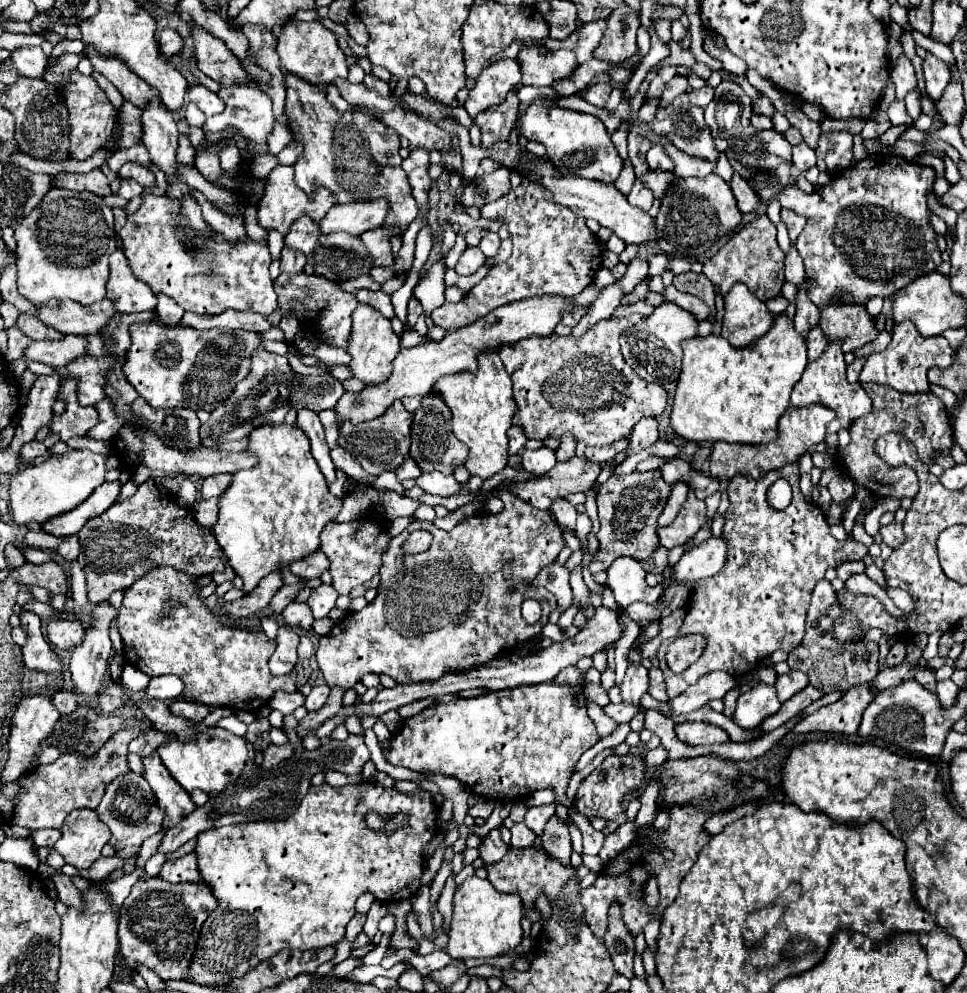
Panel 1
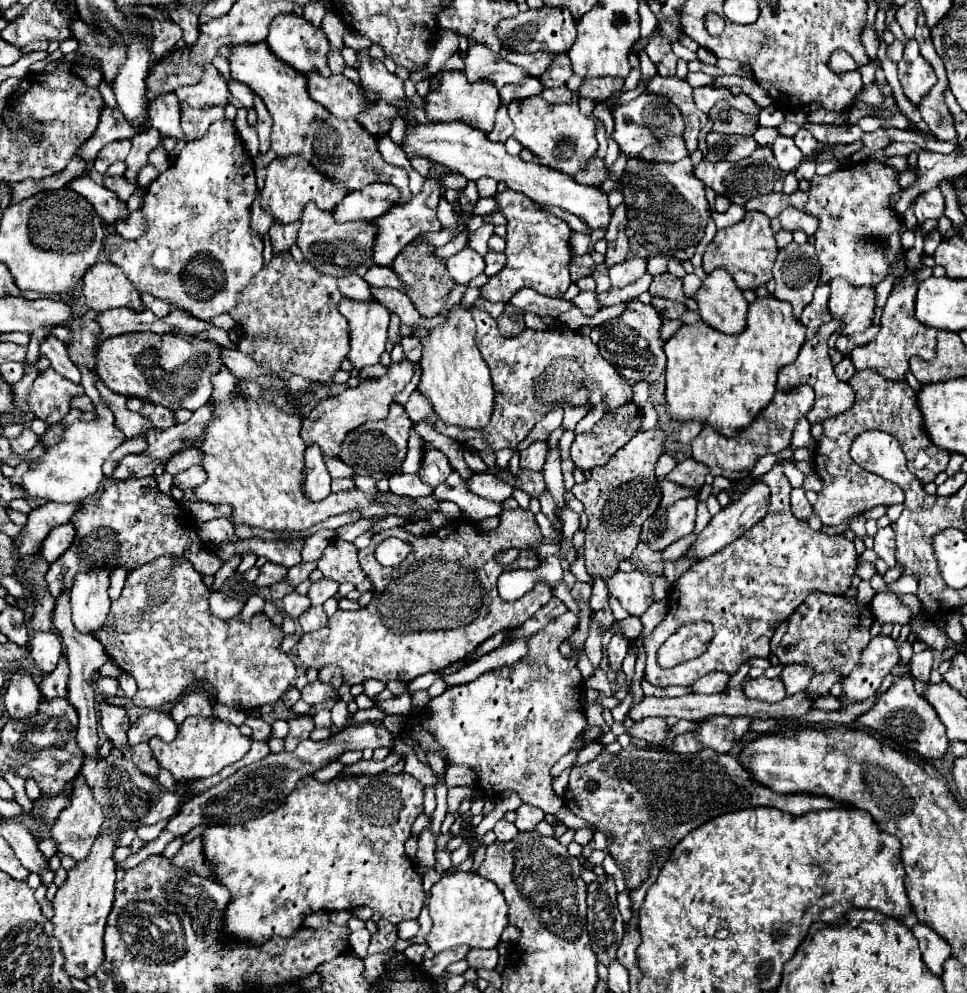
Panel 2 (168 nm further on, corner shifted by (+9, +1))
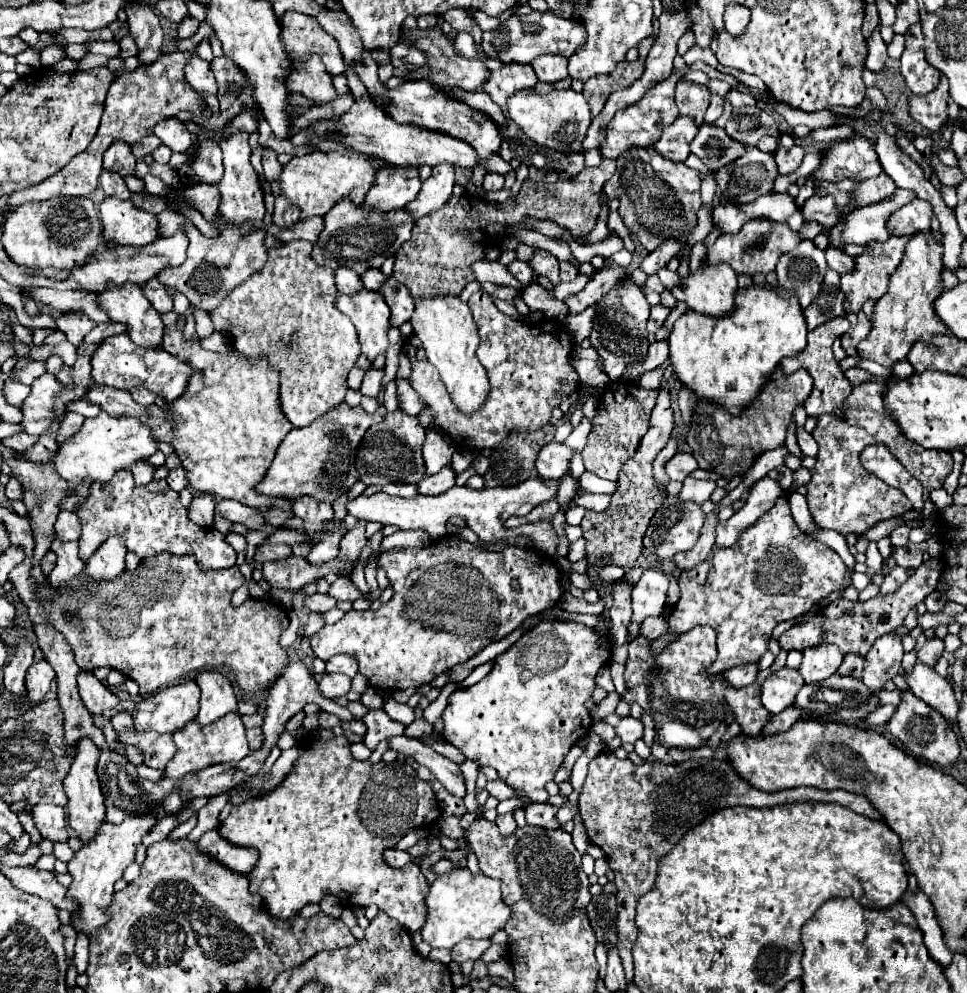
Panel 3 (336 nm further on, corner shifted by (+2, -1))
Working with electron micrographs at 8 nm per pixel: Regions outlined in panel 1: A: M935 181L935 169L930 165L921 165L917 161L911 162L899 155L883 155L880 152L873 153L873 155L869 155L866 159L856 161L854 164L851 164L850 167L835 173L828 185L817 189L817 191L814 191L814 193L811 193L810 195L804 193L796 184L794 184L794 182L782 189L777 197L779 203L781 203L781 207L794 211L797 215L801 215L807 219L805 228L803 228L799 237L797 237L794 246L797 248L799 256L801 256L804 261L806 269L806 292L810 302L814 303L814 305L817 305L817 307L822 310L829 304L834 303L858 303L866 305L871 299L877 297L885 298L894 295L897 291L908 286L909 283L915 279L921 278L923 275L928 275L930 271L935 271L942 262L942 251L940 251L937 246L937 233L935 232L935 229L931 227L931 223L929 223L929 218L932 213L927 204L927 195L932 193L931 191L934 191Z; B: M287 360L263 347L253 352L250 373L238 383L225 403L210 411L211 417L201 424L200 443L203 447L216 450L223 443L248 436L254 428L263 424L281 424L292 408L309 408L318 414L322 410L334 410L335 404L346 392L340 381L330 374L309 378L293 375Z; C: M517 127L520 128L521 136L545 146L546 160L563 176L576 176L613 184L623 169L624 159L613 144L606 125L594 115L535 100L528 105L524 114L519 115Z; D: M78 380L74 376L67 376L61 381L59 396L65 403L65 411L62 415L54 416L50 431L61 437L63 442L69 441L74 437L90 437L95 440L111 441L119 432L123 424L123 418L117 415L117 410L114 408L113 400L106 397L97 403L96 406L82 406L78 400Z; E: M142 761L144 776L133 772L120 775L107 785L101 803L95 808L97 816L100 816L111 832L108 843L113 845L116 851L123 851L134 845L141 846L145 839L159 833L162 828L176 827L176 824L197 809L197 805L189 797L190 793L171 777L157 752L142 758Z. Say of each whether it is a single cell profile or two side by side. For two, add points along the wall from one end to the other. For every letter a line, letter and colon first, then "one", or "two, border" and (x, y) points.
A: one
B: one
C: one
D: two, border (96, 406), (97, 421), (86, 435)
E: two, border (144, 776), (143, 778), (150, 786), (158, 807), (163, 812), (162, 827)

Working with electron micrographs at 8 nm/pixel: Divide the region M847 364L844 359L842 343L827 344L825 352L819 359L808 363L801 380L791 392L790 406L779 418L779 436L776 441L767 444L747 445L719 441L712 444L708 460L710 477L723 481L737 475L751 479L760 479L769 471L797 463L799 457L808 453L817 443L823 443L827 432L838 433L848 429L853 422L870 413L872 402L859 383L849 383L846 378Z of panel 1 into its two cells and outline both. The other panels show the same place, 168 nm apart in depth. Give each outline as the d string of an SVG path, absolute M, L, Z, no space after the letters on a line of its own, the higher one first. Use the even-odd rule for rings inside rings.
M834 342L827 344L823 355L819 359L813 360L813 363L808 363L801 380L795 384L795 388L791 392L790 406L797 409L809 405L829 407L836 414L834 421L831 421L829 431L838 433L842 429L849 430L849 427L851 427L856 419L870 413L872 402L862 385L847 381L847 366L842 343Z
M809 405L799 409L789 406L785 414L779 418L779 436L776 441L767 444L747 445L732 444L719 441L712 444L712 450L708 460L710 461L710 477L723 481L733 479L737 475L751 479L760 479L769 471L786 467L790 463L797 463L799 457L808 453L809 449L817 443L823 443L829 432L831 421L836 414L829 407L823 405Z

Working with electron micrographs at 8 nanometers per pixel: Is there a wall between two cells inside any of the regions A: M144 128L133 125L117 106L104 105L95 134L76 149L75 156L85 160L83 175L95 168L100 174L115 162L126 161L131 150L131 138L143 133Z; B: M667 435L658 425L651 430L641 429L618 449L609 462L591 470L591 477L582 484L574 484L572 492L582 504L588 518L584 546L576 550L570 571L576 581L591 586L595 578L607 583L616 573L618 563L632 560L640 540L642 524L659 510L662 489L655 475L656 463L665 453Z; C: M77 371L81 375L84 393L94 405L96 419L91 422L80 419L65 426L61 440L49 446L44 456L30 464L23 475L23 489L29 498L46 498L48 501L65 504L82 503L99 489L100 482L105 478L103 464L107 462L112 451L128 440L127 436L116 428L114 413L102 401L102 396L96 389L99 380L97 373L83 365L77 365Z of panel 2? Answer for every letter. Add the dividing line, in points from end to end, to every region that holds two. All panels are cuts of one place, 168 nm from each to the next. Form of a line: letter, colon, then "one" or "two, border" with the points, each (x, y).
A: two, border (130, 140), (123, 138), (110, 141), (104, 145), (95, 156), (93, 167)
B: two, border (583, 547), (584, 567), (587, 574), (593, 580)
C: one

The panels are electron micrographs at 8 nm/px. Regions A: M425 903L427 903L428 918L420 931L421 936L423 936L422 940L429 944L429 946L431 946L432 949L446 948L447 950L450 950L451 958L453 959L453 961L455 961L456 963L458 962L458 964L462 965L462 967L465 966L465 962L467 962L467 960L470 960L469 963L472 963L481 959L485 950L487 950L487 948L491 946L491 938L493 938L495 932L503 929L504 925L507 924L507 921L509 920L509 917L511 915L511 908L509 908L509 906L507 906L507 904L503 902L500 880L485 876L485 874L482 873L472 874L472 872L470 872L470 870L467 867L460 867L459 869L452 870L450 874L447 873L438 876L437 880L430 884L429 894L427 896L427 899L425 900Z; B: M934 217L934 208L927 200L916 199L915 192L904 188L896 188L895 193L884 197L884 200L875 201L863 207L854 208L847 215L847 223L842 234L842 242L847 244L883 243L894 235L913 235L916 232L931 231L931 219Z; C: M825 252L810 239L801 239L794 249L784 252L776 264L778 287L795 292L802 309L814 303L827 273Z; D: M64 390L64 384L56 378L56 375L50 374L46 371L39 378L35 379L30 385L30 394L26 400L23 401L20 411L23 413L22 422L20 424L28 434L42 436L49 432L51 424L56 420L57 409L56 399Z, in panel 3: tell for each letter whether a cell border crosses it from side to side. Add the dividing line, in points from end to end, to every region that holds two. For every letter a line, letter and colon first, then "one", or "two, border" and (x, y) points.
A: two, border (490, 940), (486, 938), (461, 939), (451, 950)
B: two, border (915, 199), (905, 203), (889, 217), (889, 229), (894, 234)
C: one
D: one

